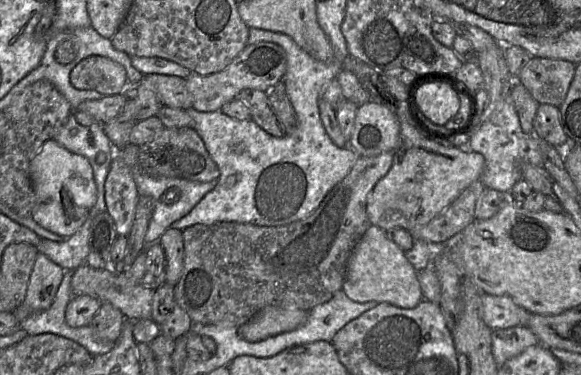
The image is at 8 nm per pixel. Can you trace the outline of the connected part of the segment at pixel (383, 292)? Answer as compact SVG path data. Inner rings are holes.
M370 225L347 260L342 291L357 303L387 303L412 309L423 300L417 273L405 258L405 252L387 238L386 231Z

